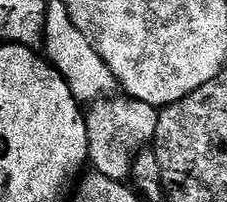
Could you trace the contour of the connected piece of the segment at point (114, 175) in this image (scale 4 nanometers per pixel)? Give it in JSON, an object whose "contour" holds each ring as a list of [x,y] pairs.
{"contour":[[[111,95],[95,101],[85,110],[88,127],[89,164],[93,172],[108,175],[108,179],[125,182],[132,171],[134,157],[153,142],[159,110],[143,101],[125,95]]]}

